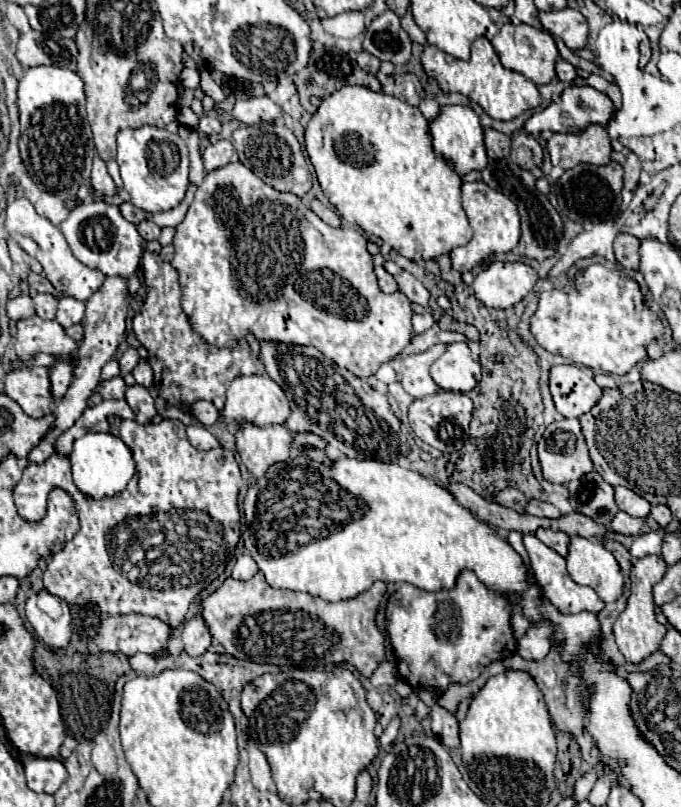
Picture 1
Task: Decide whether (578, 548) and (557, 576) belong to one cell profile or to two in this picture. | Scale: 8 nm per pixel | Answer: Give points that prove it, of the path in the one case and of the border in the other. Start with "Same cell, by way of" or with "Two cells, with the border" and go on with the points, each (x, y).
Two cells, with the border (565, 557), (567, 571), (572, 580), (576, 584), (581, 584), (595, 590), (596, 594), (605, 603)

